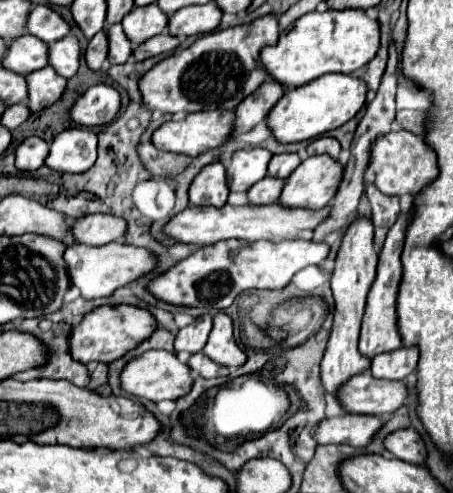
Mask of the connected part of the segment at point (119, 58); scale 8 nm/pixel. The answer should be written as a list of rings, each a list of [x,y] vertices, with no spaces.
[[[120,24],[116,26],[104,26],[108,30],[108,62],[110,64],[124,64],[132,54],[132,44],[124,36],[124,30]]]

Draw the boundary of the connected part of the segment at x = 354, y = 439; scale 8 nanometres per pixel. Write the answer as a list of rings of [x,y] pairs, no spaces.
[[[342,414],[336,418],[320,420],[320,426],[312,434],[316,434],[318,444],[350,444],[350,446],[366,446],[370,438],[382,426],[382,418],[364,416],[364,414]]]

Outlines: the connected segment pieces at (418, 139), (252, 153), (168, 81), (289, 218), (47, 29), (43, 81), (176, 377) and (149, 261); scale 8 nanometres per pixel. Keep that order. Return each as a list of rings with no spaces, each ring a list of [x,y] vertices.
[[[392,130],[376,138],[370,150],[368,166],[376,174],[374,178],[376,188],[380,188],[380,192],[390,194],[390,196],[418,194],[428,182],[432,182],[432,178],[436,178],[436,154],[428,150],[422,136],[412,134],[408,130]]]
[[[264,148],[238,150],[232,156],[230,166],[226,168],[228,186],[232,192],[246,192],[252,184],[266,176],[266,168],[272,154]]]
[[[266,14],[256,18],[250,24],[240,24],[240,26],[230,26],[226,30],[218,30],[218,32],[210,32],[200,36],[198,40],[194,40],[192,46],[184,48],[184,50],[176,50],[172,56],[156,62],[138,82],[140,86],[140,94],[142,94],[142,102],[148,110],[160,110],[164,114],[178,114],[178,112],[200,112],[200,110],[234,110],[240,100],[244,100],[246,96],[250,96],[264,80],[266,80],[266,72],[260,64],[260,50],[268,44],[276,44],[278,42],[278,34],[280,34],[280,26],[278,26],[278,18],[274,14]]]
[[[226,204],[222,208],[188,206],[186,210],[172,216],[164,224],[162,230],[168,238],[172,238],[176,242],[196,244],[196,246],[214,244],[218,240],[228,240],[228,238],[256,242],[256,240],[272,240],[276,236],[280,236],[280,238],[296,236],[300,230],[314,230],[326,216],[328,216],[328,208],[312,212],[312,210],[290,210],[290,208],[284,208],[278,204],[268,204],[268,206],[252,206],[252,204],[230,206],[230,204]]]
[[[34,6],[34,10],[28,14],[26,30],[32,36],[40,38],[42,42],[50,44],[50,42],[56,42],[56,40],[64,38],[70,32],[70,26],[52,8],[48,8],[48,6]]]
[[[44,66],[40,70],[34,70],[26,76],[28,84],[28,108],[30,112],[38,112],[50,104],[54,104],[64,88],[66,88],[66,78],[58,76],[52,66]]]
[[[148,350],[140,356],[134,356],[130,362],[126,362],[126,366],[120,372],[120,386],[126,394],[130,394],[134,398],[152,400],[152,402],[176,400],[190,392],[192,382],[194,380],[190,376],[190,368],[186,364],[182,364],[176,358],[176,354],[166,352],[166,350]]]
[[[110,242],[108,246],[98,246],[98,248],[86,246],[86,244],[74,244],[66,248],[64,260],[66,260],[68,272],[72,274],[72,284],[80,288],[84,298],[110,296],[116,288],[122,288],[128,282],[136,280],[138,276],[150,272],[156,264],[156,258],[152,252],[122,244],[122,242]]]

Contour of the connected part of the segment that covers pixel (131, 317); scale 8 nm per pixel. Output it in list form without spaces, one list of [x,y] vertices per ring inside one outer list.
[[[100,306],[86,314],[76,326],[72,326],[68,336],[68,346],[72,350],[72,358],[76,362],[104,362],[110,364],[112,360],[124,356],[128,350],[136,348],[144,338],[148,338],[156,330],[156,320],[146,308],[138,306]]]

